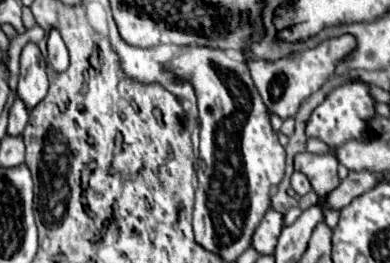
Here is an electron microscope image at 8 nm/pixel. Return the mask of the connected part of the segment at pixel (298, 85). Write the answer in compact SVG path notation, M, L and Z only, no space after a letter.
M340 36L334 40L322 42L314 50L304 50L298 56L290 56L278 62L248 62L252 80L270 112L270 116L294 116L296 110L300 108L300 102L314 94L332 74L338 64L338 60L354 48L354 38L352 36Z

